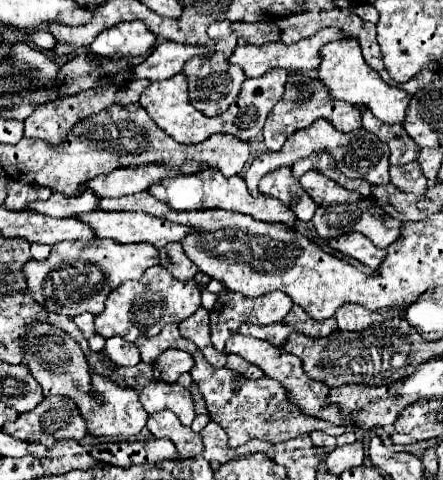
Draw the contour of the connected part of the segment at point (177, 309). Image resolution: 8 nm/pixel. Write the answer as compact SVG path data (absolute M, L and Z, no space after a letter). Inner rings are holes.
M155 265L145 271L139 281L127 281L105 301L105 311L95 317L97 333L105 339L121 335L127 341L135 341L141 335L157 335L165 325L179 323L193 315L201 307L201 289L195 281L181 283L165 267Z

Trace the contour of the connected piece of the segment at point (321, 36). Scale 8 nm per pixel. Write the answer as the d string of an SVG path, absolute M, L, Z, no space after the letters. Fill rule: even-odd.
M325 27L321 31L317 31L315 35L311 37L305 37L293 45L285 45L281 41L277 43L265 43L261 47L257 45L243 45L243 47L235 47L233 55L229 57L229 63L235 63L239 65L247 77L261 77L263 73L267 73L269 69L273 67L283 67L287 71L307 71L307 69L317 69L319 63L321 63L321 55L319 55L319 49L329 43L329 41L335 41L335 39L341 39L341 31L337 31L335 27Z

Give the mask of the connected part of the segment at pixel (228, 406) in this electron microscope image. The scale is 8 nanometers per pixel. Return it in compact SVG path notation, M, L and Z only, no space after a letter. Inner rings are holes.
M201 351L193 353L195 367L191 369L191 377L199 387L199 393L203 395L209 415L213 421L217 421L229 435L229 447L239 447L247 443L249 439L265 439L271 443L289 441L293 437L311 433L315 429L321 429L327 435L341 435L347 431L347 427L337 427L329 421L305 415L301 407L295 403L289 403L289 391L281 387L275 379L261 377L261 379L245 379L243 375L231 371L231 369L217 369L201 355Z

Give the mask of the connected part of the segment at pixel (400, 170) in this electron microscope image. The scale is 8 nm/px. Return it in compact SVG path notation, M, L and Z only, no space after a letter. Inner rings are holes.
M417 161L405 165L391 165L389 175L391 175L391 183L401 191L423 195L427 189L427 179Z

